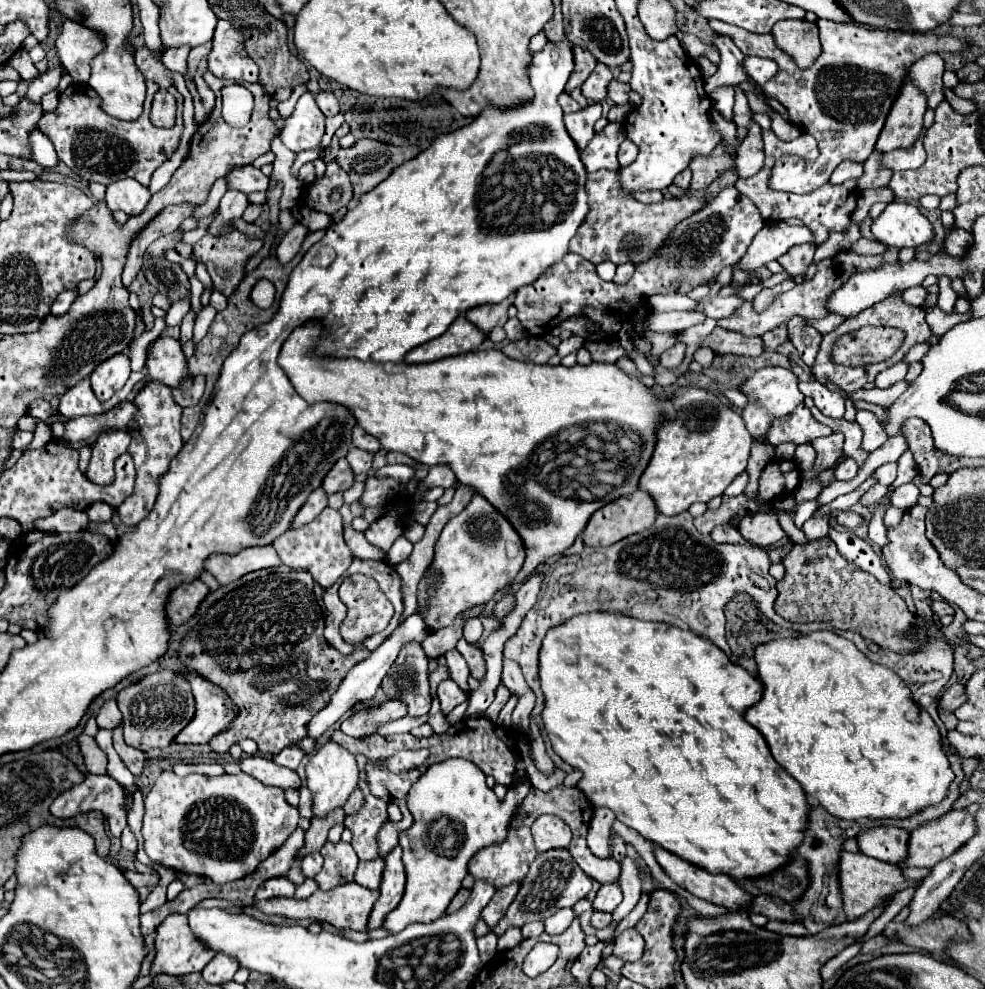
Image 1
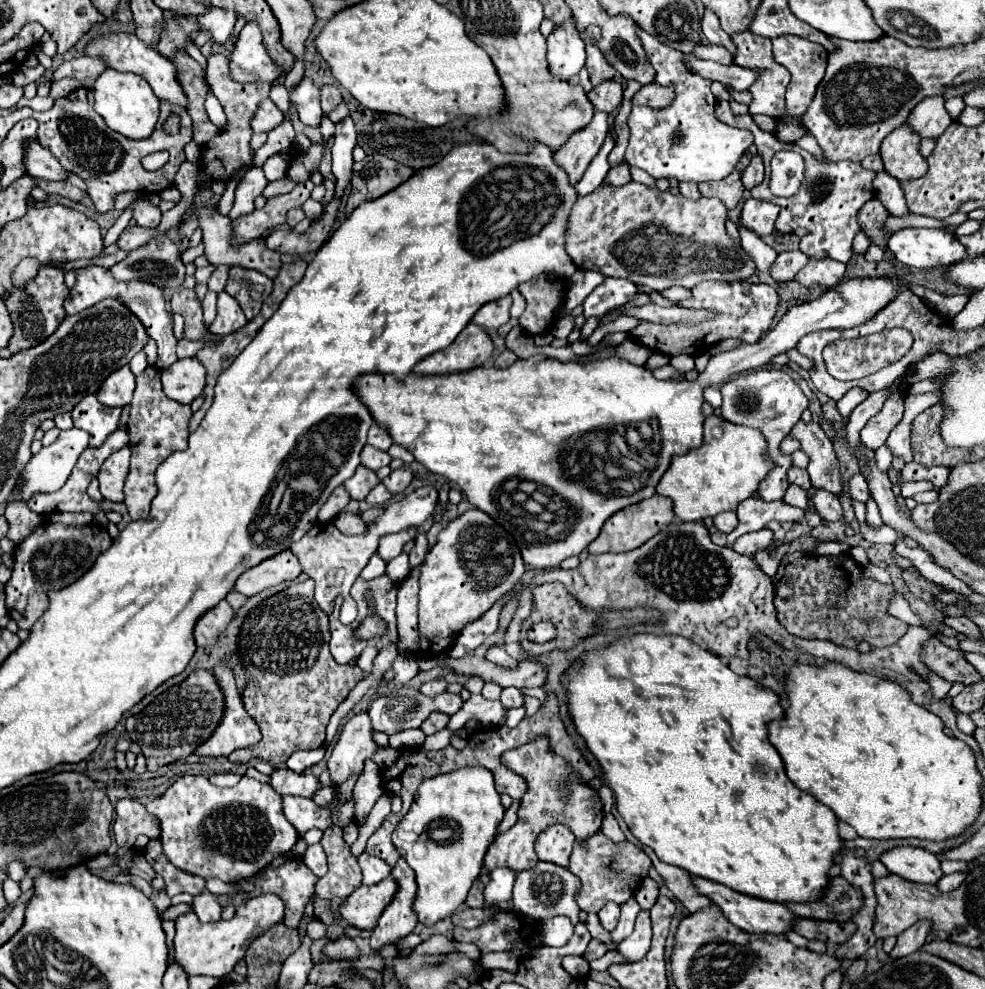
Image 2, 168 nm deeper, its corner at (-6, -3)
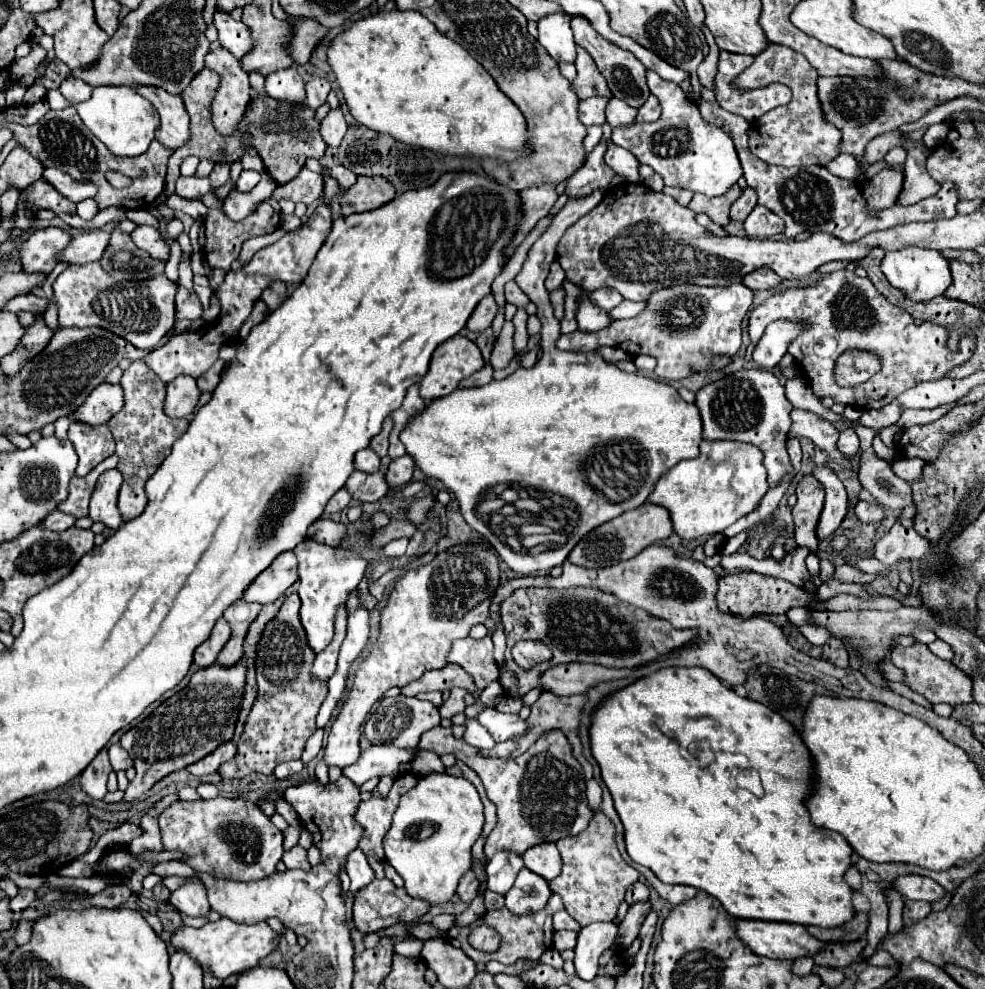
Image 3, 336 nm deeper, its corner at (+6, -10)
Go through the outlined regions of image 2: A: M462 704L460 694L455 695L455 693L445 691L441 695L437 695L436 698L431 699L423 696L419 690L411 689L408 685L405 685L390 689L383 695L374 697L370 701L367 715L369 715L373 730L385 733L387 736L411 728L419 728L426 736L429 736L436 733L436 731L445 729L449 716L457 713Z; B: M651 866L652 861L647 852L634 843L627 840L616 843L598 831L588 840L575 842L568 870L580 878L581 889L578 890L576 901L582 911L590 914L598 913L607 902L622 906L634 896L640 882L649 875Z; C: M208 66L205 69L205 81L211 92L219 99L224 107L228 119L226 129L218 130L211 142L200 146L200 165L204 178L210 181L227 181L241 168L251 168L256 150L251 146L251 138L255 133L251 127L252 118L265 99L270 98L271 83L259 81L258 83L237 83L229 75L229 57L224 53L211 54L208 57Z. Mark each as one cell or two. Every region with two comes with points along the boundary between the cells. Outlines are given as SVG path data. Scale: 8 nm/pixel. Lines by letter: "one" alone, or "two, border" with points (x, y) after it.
A: two, border (448, 716), (440, 711), (433, 711), (420, 724), (419, 728)
B: one
C: one

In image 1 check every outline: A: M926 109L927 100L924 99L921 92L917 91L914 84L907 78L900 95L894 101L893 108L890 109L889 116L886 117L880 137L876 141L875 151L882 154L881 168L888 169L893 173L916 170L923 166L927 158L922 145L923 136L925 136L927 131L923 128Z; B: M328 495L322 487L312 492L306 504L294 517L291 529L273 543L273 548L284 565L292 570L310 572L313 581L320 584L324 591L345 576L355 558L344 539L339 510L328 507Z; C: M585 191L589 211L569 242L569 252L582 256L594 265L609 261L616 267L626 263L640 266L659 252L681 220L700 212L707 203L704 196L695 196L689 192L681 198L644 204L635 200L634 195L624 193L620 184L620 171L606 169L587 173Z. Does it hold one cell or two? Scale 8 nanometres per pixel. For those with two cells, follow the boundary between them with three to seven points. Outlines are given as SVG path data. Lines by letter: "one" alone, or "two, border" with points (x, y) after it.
A: two, border (923, 128), (917, 140), (907, 150), (898, 148), (882, 155)
B: two, border (327, 507), (313, 520), (291, 529)
C: one

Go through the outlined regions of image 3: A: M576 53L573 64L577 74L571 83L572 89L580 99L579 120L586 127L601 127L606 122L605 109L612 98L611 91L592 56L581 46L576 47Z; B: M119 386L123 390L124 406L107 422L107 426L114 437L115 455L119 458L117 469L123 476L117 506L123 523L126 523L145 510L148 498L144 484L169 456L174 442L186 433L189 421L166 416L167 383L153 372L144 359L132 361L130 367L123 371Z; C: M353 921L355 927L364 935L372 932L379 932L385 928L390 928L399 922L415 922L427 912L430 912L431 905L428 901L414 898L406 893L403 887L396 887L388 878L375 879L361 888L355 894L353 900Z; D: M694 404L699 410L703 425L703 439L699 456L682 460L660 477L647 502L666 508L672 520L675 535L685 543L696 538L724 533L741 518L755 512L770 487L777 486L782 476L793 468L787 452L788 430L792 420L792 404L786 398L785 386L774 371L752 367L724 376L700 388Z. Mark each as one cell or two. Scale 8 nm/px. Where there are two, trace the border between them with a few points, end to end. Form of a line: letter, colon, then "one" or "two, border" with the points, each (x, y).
A: two, border (608, 99), (602, 95), (594, 95), (580, 101)
B: one
C: one
D: two, border (703, 439), (738, 440), (754, 445), (763, 454), (766, 481), (770, 486)

